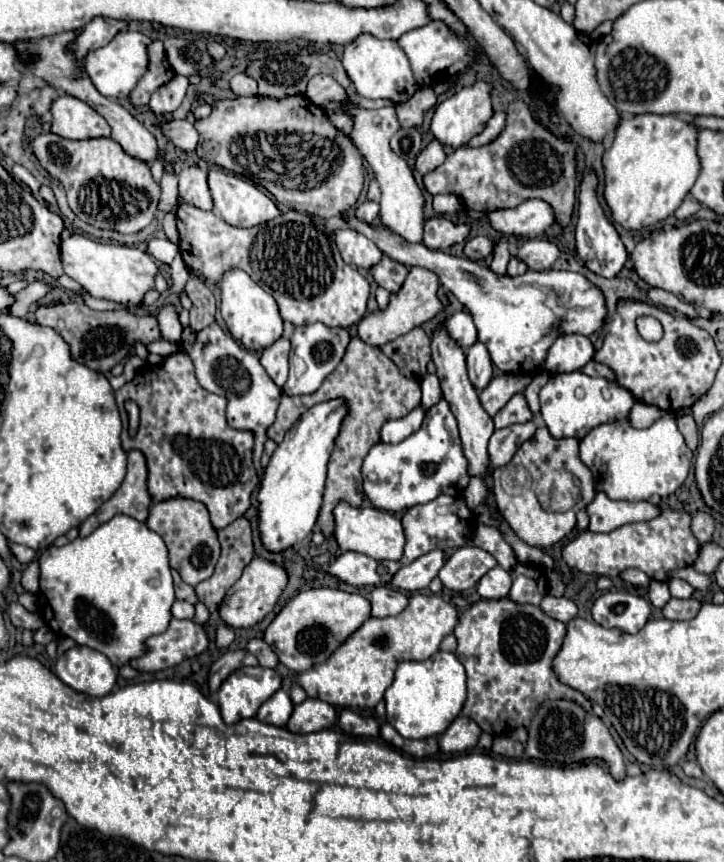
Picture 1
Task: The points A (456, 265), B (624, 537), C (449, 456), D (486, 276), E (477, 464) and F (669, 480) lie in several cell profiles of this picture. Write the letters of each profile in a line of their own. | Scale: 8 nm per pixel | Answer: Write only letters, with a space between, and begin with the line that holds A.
A D
B
C
E
F

